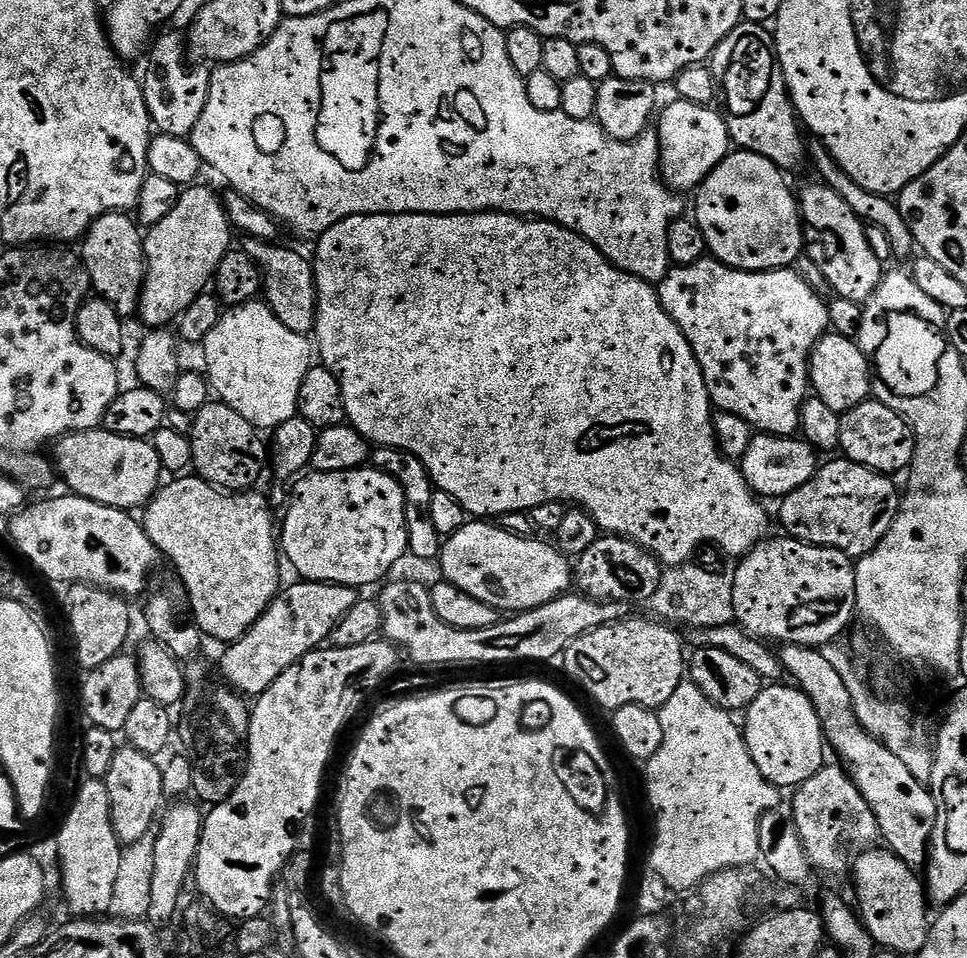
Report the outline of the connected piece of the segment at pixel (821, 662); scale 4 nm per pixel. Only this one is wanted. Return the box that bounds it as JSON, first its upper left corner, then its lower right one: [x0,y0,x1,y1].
[778,644,938,870]

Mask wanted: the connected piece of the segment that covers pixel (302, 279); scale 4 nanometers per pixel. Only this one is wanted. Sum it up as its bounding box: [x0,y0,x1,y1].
[242,239,316,336]

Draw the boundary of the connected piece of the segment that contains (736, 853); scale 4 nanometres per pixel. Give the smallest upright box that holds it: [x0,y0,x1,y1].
[646,682,781,892]

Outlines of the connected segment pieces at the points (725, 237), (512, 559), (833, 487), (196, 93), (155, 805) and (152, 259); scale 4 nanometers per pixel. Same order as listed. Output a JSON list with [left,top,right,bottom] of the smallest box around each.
[[694,150,806,272],[439,522,574,614],[780,458,901,560],[142,31,212,138],[102,746,166,845],[138,186,234,329]]

